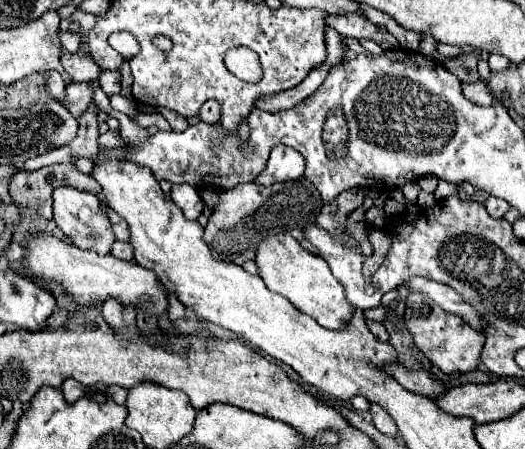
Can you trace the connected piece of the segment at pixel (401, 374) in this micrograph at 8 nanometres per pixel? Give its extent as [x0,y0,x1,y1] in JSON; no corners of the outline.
[383,363,445,397]

